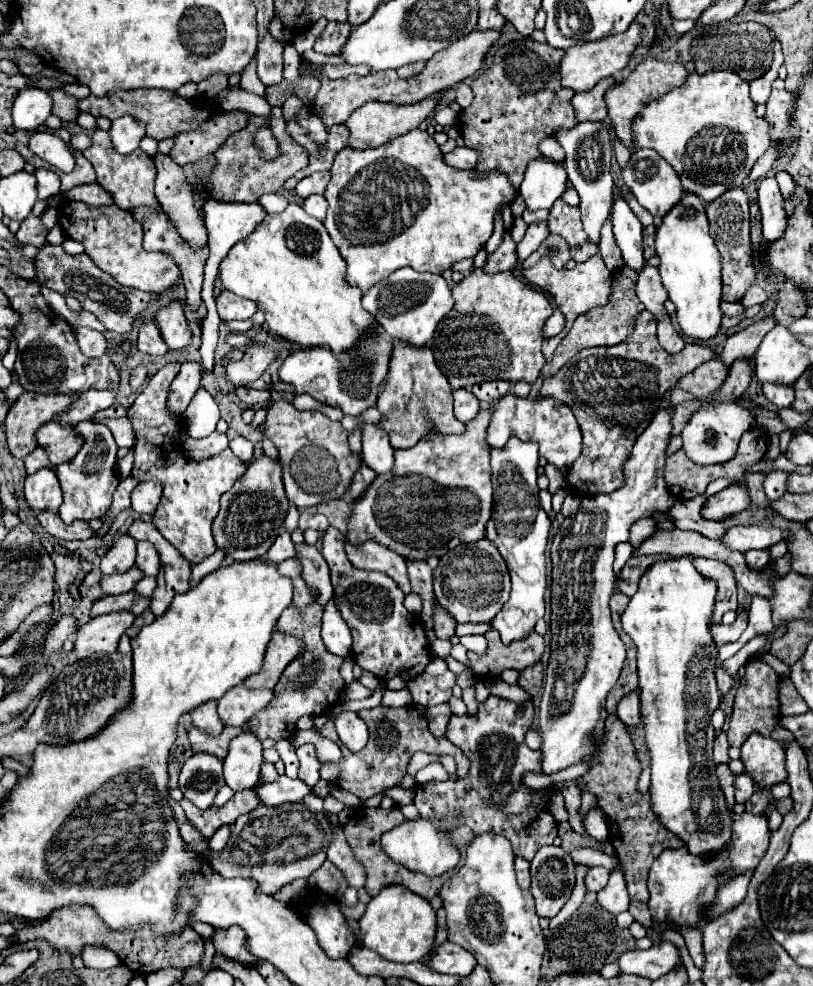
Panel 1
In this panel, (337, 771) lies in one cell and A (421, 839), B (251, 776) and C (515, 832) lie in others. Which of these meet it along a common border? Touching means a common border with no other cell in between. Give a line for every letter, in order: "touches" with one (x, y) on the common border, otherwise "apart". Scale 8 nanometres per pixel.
A: apart
B: apart
C: touches (463, 754)

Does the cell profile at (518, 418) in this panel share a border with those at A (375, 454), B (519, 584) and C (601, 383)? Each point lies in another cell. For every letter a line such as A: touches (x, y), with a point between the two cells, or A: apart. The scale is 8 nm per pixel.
A: apart
B: touches (520, 441)
C: touches (576, 421)

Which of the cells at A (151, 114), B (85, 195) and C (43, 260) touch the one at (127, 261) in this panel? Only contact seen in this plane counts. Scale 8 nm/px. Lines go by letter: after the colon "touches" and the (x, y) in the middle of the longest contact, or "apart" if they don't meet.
A: apart
B: touches (101, 206)
C: touches (115, 278)

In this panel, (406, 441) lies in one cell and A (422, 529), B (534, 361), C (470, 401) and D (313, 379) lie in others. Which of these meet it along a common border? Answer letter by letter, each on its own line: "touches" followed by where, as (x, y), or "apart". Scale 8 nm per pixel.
A: touches (452, 433)
B: touches (439, 368)
C: touches (453, 409)
D: touches (387, 371)

